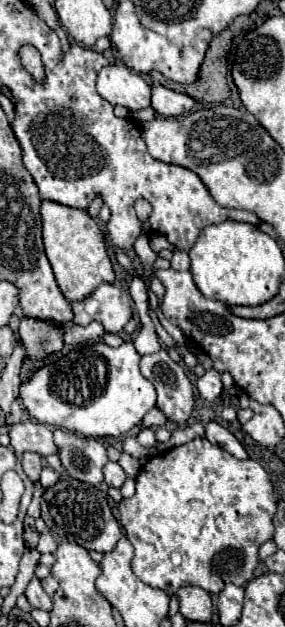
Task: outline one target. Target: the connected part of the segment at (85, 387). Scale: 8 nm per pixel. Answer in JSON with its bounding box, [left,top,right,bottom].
[20,340,156,438]

